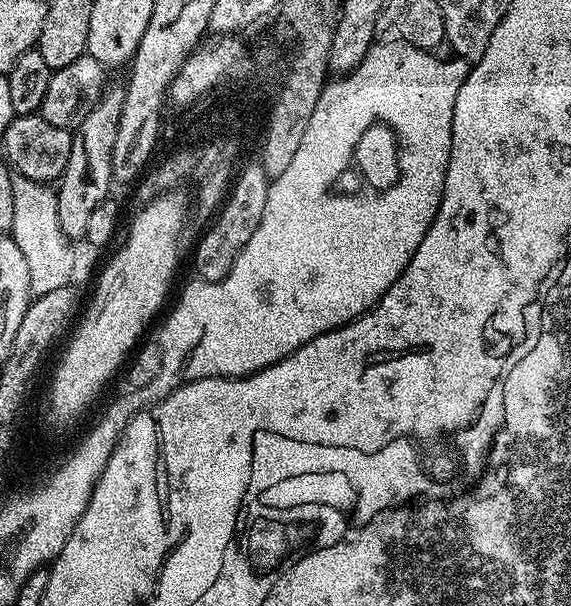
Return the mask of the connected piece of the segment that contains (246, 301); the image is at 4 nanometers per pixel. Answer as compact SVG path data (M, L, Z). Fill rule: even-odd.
M377 43L372 48L373 57L361 58L365 65L361 74L352 68L336 81L330 80L319 95L315 115L307 122L307 131L303 131L303 140L291 163L287 163L283 175L269 181L263 219L259 219L259 227L255 227L255 235L247 239L243 251L239 251L231 271L218 281L193 279L174 303L169 318L161 325L163 371L159 371L159 379L150 383L148 396L160 399L178 385L200 377L249 377L284 357L292 357L296 349L311 343L311 339L340 329L377 305L391 283L403 275L411 255L419 251L419 243L423 243L423 235L427 235L443 199L451 159L455 95L459 95L471 65L460 59L440 61L436 52L411 45ZM378 123L387 125L394 134L397 132L401 140L399 148L403 150L403 159L407 159L406 181L375 203L332 201L325 197L325 185L345 165L345 157L353 151L353 141Z

